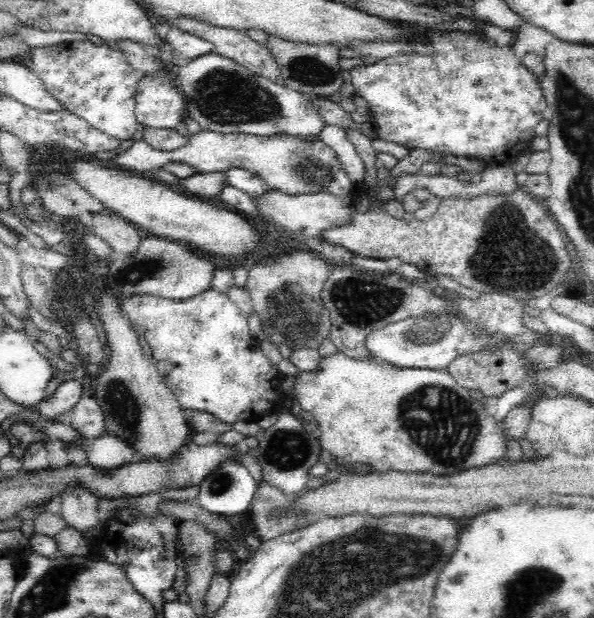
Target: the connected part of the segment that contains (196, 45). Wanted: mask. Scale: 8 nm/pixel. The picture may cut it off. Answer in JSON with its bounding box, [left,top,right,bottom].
[162,27,215,69]

